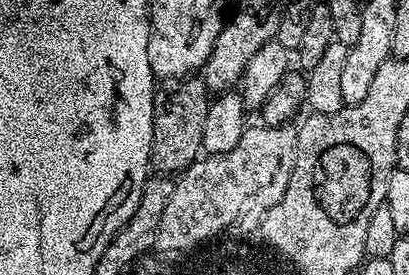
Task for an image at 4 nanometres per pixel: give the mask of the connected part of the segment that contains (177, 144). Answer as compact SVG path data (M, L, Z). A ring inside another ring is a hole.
M188 76L176 81L172 90L162 91L155 103L153 116L153 140L151 141L150 169L159 176L178 176L191 167L200 157L201 128L205 124L205 112L209 101L209 92L202 77Z

